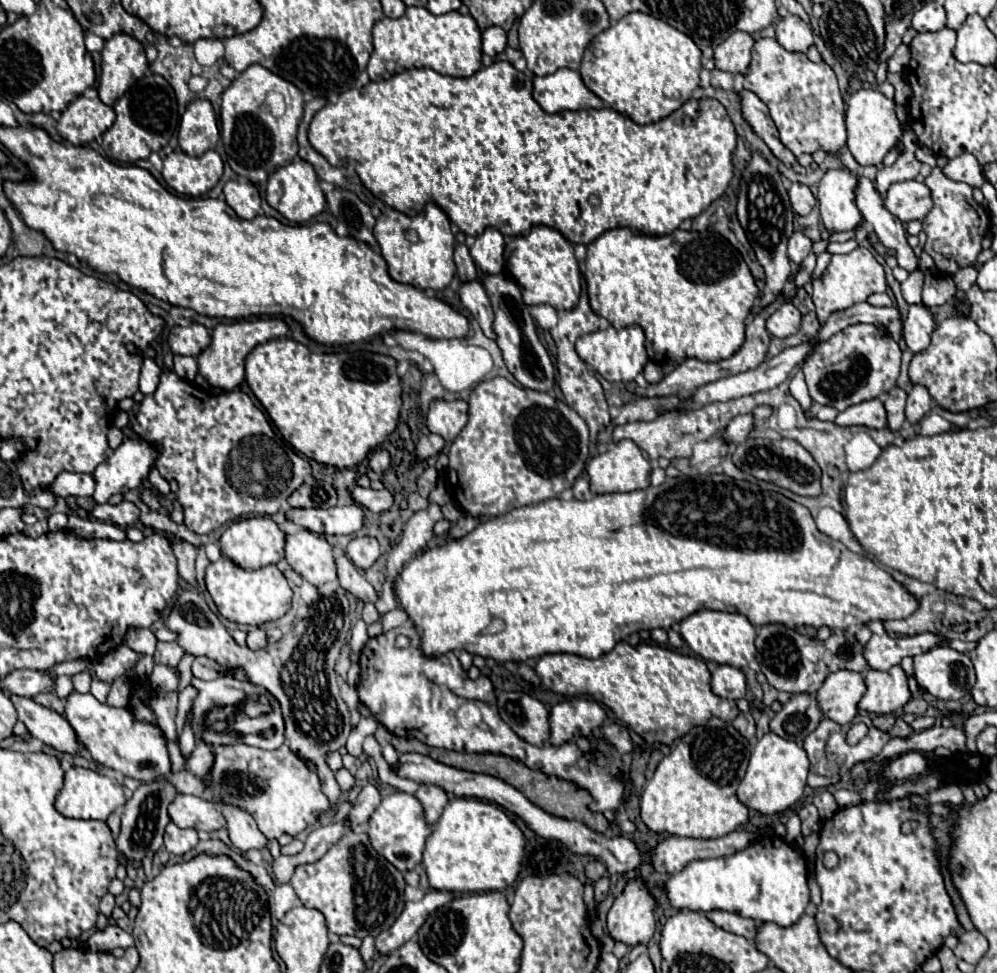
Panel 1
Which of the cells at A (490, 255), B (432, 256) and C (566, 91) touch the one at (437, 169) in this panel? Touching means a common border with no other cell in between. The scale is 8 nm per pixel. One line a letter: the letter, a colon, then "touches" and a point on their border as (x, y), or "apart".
A: touches (492, 227)
B: touches (422, 210)
C: touches (559, 111)

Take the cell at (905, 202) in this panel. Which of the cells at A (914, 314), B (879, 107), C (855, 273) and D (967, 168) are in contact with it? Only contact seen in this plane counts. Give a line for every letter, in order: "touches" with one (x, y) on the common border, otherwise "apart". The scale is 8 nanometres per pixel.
A: apart
B: apart
C: apart
D: apart

